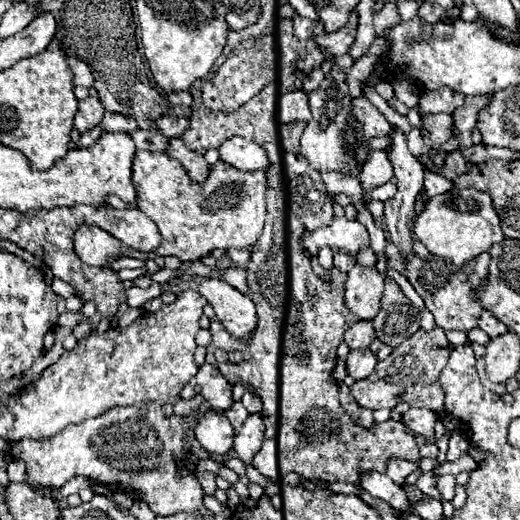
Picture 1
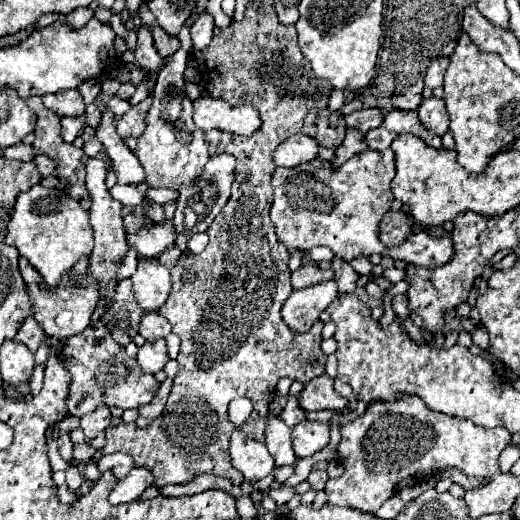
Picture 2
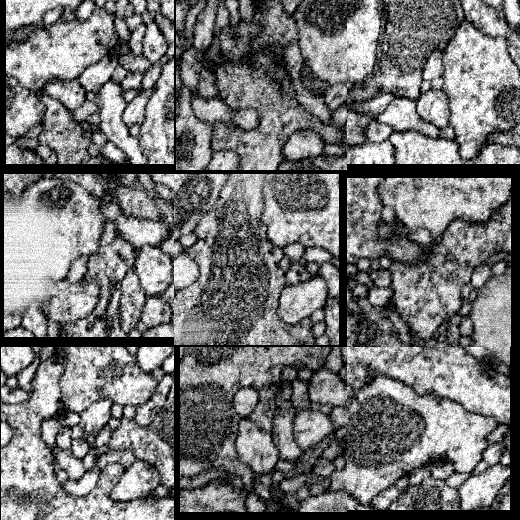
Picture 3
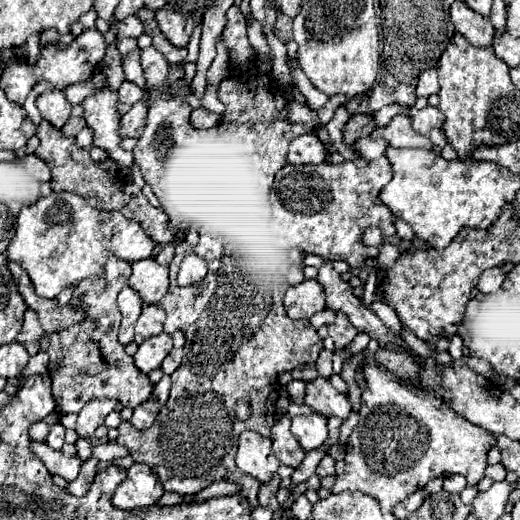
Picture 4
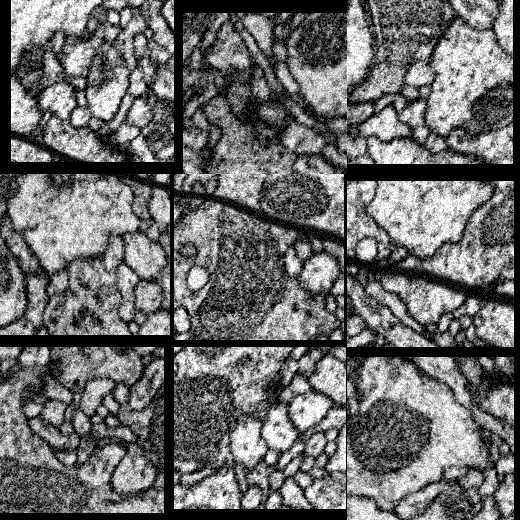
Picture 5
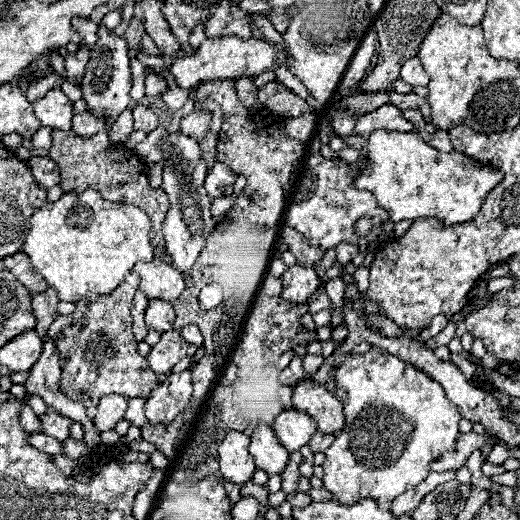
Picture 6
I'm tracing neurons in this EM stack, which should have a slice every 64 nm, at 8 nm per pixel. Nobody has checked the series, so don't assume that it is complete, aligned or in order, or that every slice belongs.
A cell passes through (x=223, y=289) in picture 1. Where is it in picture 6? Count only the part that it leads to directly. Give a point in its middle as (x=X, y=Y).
(x=300, y=280)

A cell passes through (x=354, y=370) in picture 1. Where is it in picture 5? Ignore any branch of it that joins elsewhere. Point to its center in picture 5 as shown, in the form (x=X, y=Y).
(x=159, y=328)

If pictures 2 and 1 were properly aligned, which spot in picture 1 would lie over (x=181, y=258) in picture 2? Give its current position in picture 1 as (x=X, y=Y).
(x=332, y=259)

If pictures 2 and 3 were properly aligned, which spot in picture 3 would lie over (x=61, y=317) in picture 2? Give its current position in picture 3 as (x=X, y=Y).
(x=65, y=307)

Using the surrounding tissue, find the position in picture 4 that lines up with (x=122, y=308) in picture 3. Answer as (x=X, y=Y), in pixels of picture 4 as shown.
(x=117, y=322)

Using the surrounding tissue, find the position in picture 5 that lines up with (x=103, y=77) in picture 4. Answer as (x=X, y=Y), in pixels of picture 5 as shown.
(x=113, y=70)

